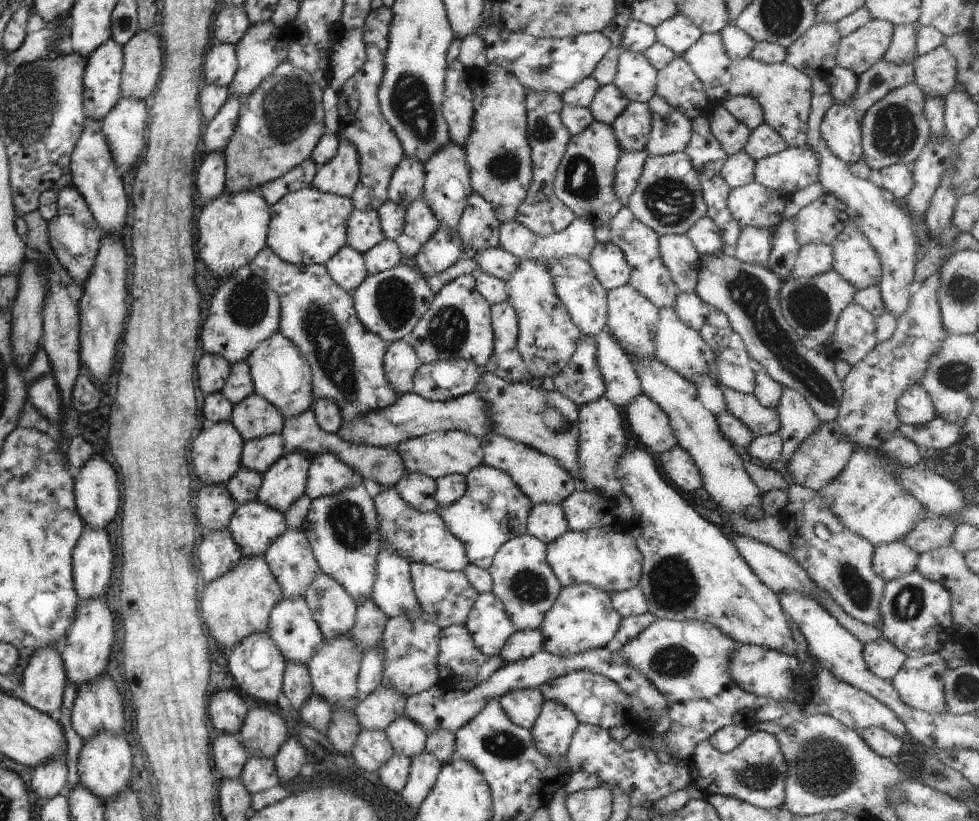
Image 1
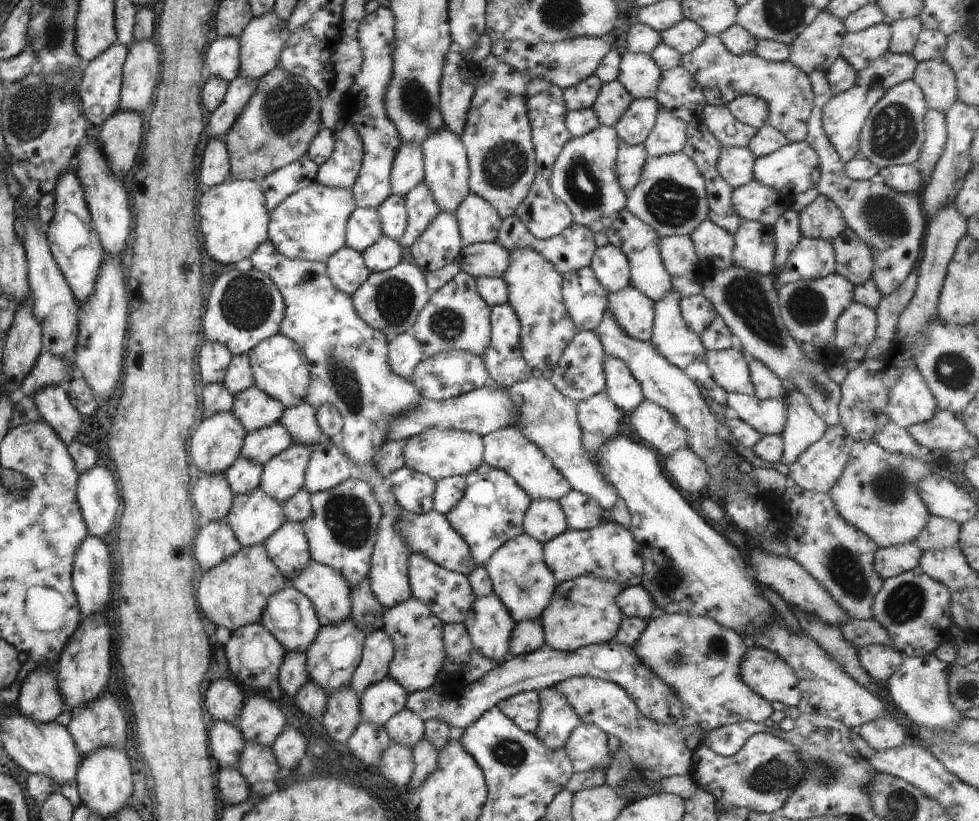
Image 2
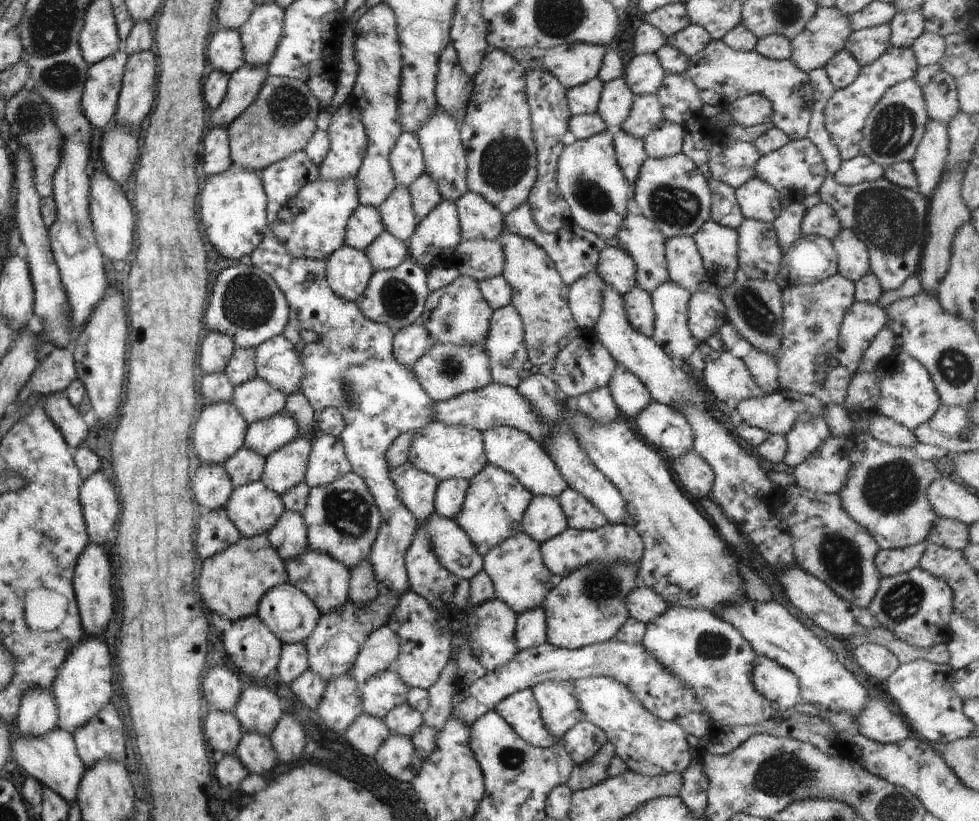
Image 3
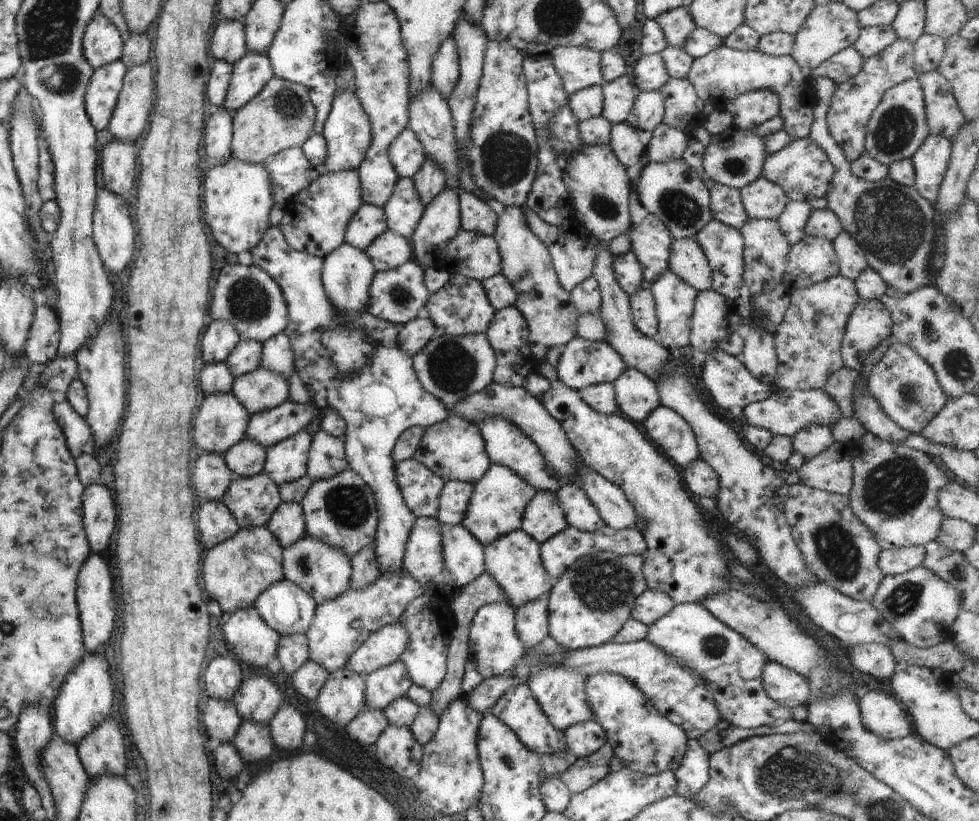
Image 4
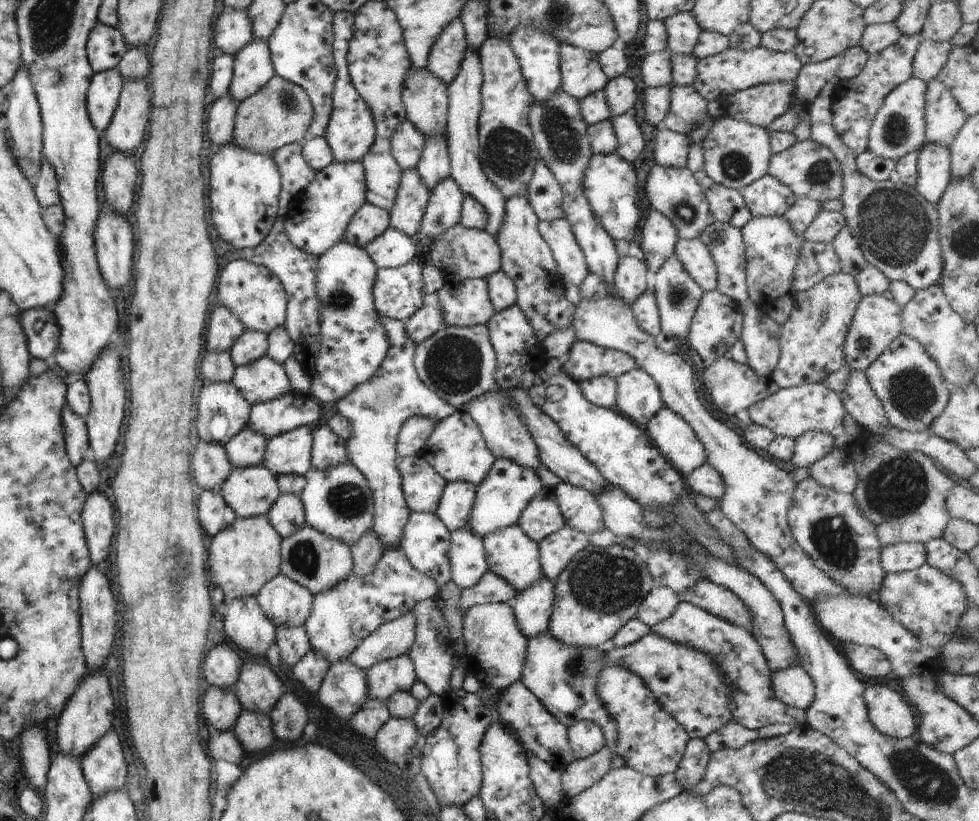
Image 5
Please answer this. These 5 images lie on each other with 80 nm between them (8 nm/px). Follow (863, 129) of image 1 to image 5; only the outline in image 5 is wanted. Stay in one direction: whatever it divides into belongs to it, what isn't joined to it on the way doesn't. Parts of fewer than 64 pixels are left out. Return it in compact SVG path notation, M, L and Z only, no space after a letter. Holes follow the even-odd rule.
M916 77L893 88L878 107L867 134L867 149L875 156L888 160L899 160L925 144L923 108L927 84Z

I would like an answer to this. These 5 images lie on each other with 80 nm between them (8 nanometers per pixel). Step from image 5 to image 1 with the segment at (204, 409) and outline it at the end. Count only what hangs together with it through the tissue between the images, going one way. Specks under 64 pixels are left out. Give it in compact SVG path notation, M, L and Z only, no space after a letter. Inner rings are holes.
M230 421L212 424L208 429L201 428L191 444L191 454L189 454L191 470L198 479L197 486L224 485L240 468L242 442Z

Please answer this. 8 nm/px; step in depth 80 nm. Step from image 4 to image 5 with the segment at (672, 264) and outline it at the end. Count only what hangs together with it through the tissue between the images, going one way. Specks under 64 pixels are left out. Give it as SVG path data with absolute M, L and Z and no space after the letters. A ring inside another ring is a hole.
M678 239L673 253L677 256L681 268L695 280L697 286L703 291L711 291L717 288L717 272L715 262L707 250L707 246L697 239Z

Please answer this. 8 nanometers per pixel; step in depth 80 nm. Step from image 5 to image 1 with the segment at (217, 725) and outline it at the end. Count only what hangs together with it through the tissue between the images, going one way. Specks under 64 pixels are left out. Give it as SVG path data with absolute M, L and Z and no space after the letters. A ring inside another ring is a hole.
M221 734L215 738L211 744L211 758L221 780L240 778L243 765L248 761L248 752L235 735Z

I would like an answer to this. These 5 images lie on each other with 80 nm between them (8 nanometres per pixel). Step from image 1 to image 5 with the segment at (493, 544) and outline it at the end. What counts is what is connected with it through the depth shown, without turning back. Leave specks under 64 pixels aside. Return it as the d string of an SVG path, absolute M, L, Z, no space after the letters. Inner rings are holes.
M497 458L489 468L487 476L483 478L483 482L476 488L475 504L471 506L469 512L469 528L473 535L481 537L497 528L516 525L523 508L541 490L542 485L535 472L531 472L529 468L521 468L519 464L507 458Z

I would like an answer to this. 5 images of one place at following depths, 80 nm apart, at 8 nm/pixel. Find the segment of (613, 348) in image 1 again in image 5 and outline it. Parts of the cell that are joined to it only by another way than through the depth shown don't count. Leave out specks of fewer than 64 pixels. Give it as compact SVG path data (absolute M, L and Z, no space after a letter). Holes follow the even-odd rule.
M638 367L615 379L615 411L637 424L647 420L663 406L657 384Z

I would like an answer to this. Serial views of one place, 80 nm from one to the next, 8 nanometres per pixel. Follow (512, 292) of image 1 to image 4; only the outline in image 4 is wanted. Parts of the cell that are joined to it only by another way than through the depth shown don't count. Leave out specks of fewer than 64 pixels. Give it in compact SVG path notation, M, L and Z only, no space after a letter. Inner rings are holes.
M503 206L501 208L492 238L501 258L500 274L507 278L515 292L516 300L512 306L523 316L529 332L527 338L529 351L535 361L540 364L546 360L547 350L555 346L561 349L569 340L576 337L575 306L571 304L570 294L563 290L557 281L547 248L527 228L521 207Z

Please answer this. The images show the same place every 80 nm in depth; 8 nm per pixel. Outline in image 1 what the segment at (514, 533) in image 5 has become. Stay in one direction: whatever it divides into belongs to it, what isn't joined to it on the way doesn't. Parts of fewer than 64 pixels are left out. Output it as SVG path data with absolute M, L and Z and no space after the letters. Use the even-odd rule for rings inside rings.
M527 534L509 539L497 549L486 571L492 582L490 591L503 603L514 630L539 629L562 587L547 562L546 543Z

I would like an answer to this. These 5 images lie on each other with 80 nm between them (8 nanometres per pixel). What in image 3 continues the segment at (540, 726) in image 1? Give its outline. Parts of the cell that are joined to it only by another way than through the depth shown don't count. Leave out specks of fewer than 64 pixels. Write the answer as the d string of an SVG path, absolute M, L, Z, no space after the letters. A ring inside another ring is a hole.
M545 680L531 688L531 693L537 702L543 726L553 736L562 738L565 732L584 721L585 714L577 708L573 681L556 683L553 680Z

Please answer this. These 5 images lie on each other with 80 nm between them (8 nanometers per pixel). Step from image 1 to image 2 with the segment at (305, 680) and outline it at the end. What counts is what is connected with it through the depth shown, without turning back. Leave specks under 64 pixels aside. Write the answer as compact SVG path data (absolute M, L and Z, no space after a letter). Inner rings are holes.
M298 651L284 652L283 662L279 664L276 679L281 690L292 698L297 694L299 688L303 688L305 680L308 680L306 668L306 658L303 653Z

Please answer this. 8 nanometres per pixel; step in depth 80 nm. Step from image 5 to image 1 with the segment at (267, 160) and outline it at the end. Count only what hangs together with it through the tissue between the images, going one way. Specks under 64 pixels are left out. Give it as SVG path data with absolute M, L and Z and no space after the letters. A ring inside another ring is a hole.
M243 190L242 193L224 192L203 205L197 218L197 256L205 268L216 276L218 283L235 276L241 266L247 266L266 246L269 222L267 203L256 190Z

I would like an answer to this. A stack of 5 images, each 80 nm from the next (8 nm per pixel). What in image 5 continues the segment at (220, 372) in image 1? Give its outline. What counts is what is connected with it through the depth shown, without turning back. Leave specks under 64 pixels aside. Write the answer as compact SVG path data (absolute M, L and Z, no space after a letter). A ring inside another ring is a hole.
M221 304L213 305L213 312L207 320L205 328L205 350L207 352L221 352L229 350L235 338L243 332L243 324Z

